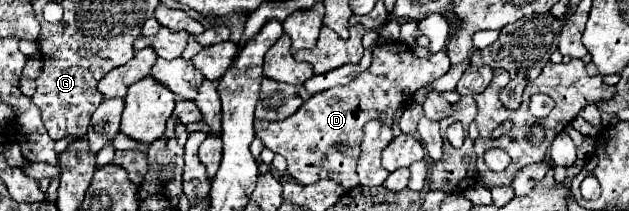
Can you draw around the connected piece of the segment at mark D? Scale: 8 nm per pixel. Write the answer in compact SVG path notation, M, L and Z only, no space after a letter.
M402 43L380 45L380 47L374 49L370 69L360 73L348 85L332 87L328 91L312 95L310 101L306 101L302 105L302 109L298 109L298 113L290 115L286 121L254 121L256 137L260 137L262 143L268 149L272 149L274 153L280 153L286 159L288 173L298 183L310 185L310 183L316 183L320 179L334 179L336 183L342 185L345 191L349 191L359 184L356 161L358 161L358 155L360 155L360 143L362 143L362 137L364 137L362 129L364 129L366 121L382 119L384 123L390 121L390 127L392 127L392 123L394 123L392 119L394 119L396 111L412 101L410 97L422 87L422 83L426 85L426 83L432 83L434 79L440 79L444 73L448 73L448 69L450 69L450 61L448 61L444 51L420 59L420 57L414 55L414 51L410 47L404 47Z

